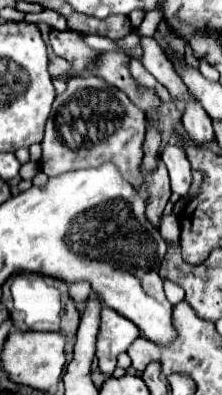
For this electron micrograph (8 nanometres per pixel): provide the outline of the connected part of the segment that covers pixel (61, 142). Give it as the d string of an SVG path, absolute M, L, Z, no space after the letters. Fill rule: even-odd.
M73 76L67 80L67 90L57 94L47 126L41 158L41 170L47 176L57 176L69 170L81 170L91 166L101 166L103 162L113 162L121 168L123 178L137 188L141 182L139 164L143 158L143 138L145 138L145 112L137 108L121 90L101 82L97 76Z

